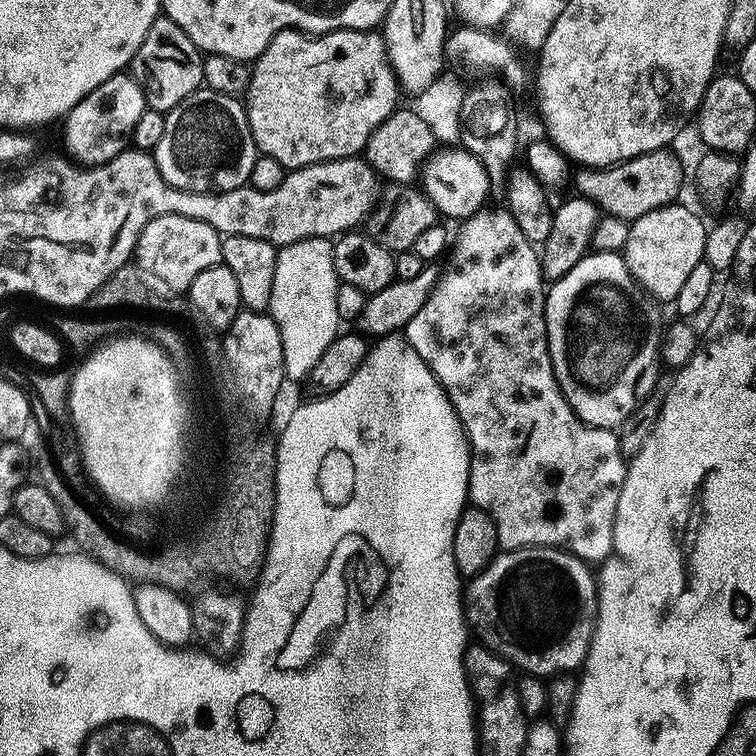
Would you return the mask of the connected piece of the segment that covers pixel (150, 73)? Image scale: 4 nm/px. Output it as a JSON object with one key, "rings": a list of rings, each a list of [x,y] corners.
{"rings":[[[163,14],[157,16],[136,52],[134,61],[134,75],[144,87],[147,107],[166,114],[178,106],[178,102],[197,92],[204,84],[204,61],[200,49],[188,37],[186,30],[178,26],[178,22]]]}

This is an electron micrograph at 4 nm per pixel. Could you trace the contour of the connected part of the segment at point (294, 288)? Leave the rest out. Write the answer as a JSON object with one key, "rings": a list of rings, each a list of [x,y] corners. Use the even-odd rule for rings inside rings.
{"rings":[[[316,264],[312,276],[296,276],[296,280],[284,276],[284,284],[280,284],[280,272],[274,270],[274,286],[270,290],[267,311],[280,327],[284,368],[290,368],[289,381],[300,382],[300,374],[306,374],[308,366],[312,372],[341,331],[338,298],[332,300],[332,274],[328,272],[328,264]]]}

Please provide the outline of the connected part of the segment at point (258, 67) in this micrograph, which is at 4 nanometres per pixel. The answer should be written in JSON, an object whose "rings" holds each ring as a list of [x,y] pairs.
{"rings":[[[284,28],[276,33],[275,39],[268,44],[266,50],[257,56],[251,65],[252,81],[246,93],[246,107],[248,109],[248,121],[252,137],[257,149],[268,154],[272,160],[277,160],[282,169],[291,170],[298,167],[307,167],[308,164],[322,163],[324,160],[344,160],[347,156],[360,156],[367,149],[368,141],[372,139],[376,128],[387,116],[397,111],[396,88],[398,89],[398,77],[392,69],[388,59],[388,45],[384,43],[383,35],[379,31],[366,28],[333,28],[313,34],[308,30]]]}

